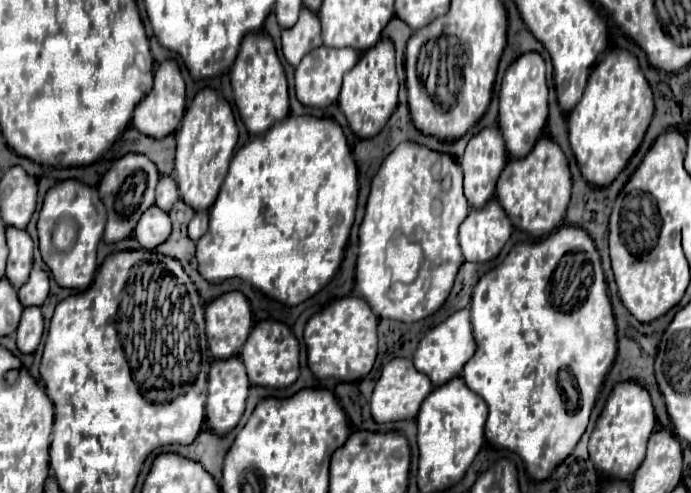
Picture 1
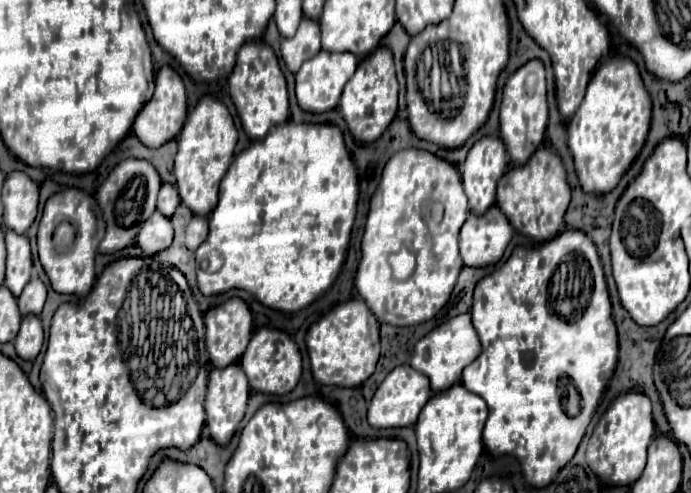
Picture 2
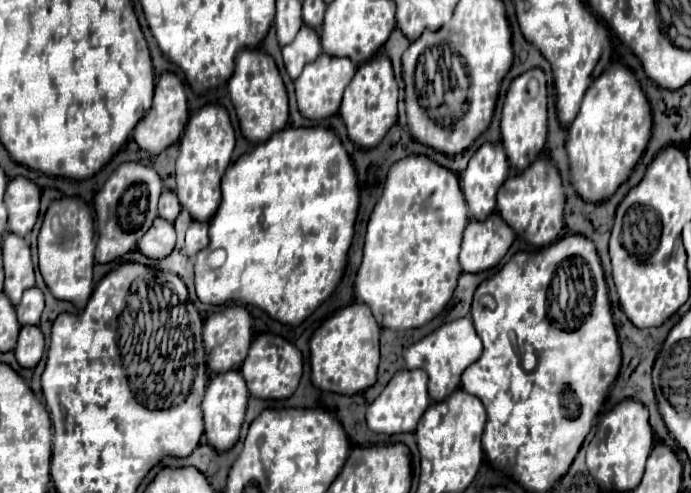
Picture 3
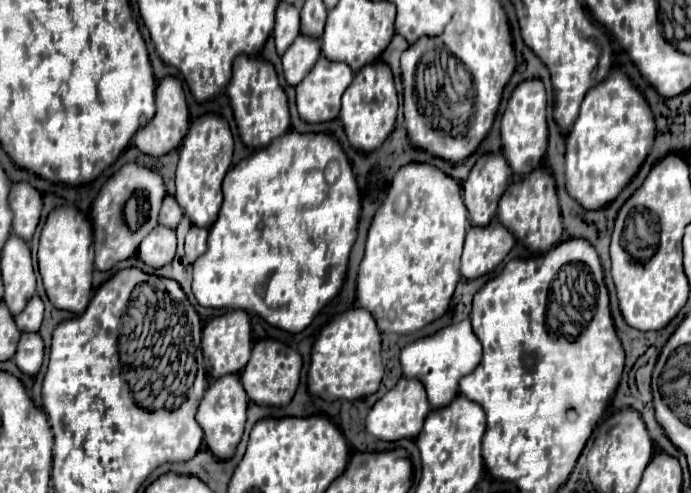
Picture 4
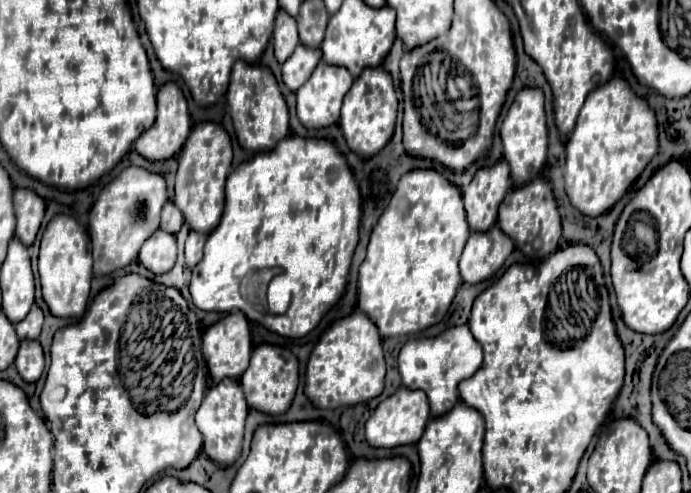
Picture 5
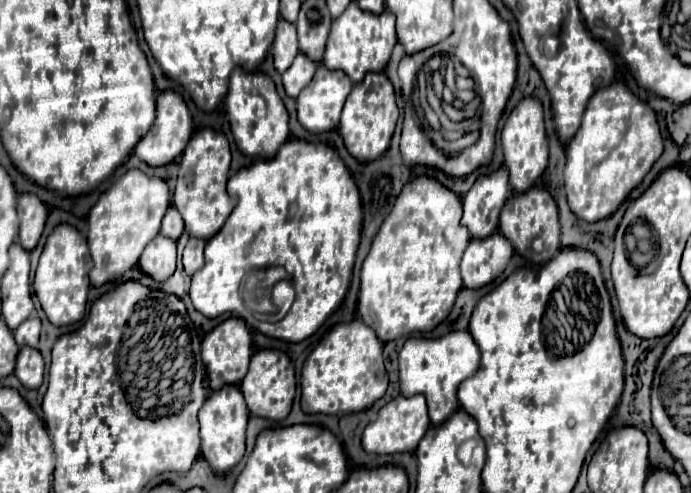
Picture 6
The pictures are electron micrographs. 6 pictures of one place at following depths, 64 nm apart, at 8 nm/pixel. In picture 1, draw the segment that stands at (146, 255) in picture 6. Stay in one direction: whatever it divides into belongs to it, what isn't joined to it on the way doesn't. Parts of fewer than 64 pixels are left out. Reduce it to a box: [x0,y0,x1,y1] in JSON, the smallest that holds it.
[134,206,170,250]

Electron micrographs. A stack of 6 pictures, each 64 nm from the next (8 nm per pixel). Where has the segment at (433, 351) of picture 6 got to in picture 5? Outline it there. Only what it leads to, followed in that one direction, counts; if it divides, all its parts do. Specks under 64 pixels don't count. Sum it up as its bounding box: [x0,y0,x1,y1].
[398,324,482,416]

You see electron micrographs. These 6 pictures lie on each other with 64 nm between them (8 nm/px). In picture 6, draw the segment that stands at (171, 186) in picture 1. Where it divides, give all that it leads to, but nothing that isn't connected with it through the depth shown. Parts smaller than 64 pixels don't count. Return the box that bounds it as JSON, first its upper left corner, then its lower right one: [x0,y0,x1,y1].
[160,206,184,240]

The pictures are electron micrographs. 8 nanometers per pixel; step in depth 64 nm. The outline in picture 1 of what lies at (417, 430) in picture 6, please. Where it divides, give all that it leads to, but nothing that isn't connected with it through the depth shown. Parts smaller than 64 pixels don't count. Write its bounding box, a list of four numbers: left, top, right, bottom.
[372,358,432,422]

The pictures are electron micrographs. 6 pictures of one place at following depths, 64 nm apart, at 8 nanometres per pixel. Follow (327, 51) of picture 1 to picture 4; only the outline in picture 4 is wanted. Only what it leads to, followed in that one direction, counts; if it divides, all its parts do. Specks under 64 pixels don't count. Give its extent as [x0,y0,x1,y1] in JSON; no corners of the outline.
[296,56,354,122]

